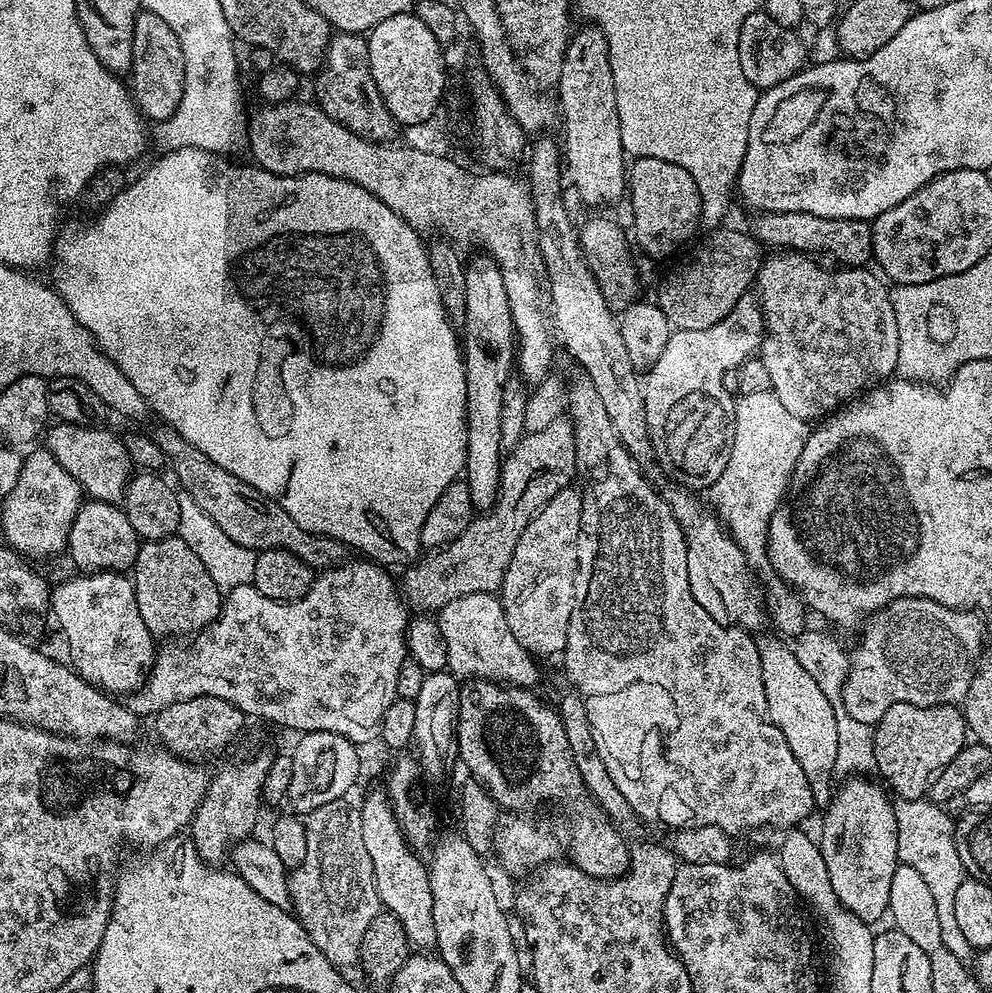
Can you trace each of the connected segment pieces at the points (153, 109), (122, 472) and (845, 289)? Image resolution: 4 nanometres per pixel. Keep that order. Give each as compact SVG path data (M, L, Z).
M143 10L137 13L134 22L131 76L130 91L141 117L152 122L171 120L182 102L185 81L181 47L178 46L178 37L170 30L170 25L165 19Z
M56 422L47 429L46 447L54 458L58 458L58 466L62 466L66 474L77 480L91 499L120 504L126 494L126 486L134 475L134 465L123 439L115 436L110 429L108 426L87 428Z
M791 250L769 255L760 268L755 287L760 288L758 299L764 309L766 329L758 358L766 362L772 383L771 392L778 402L782 402L782 406L786 406L786 410L790 410L790 414L794 414L794 418L816 422L884 383L896 372L898 318L894 314L889 285L876 272L877 277L868 272L867 267L847 266L836 270L840 272L831 272L812 260L815 259L811 255Z

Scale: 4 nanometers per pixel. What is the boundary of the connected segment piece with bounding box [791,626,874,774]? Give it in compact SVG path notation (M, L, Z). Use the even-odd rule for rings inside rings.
M812 626L805 627L794 637L791 650L798 658L803 669L814 678L815 684L826 694L834 708L834 717L838 724L838 760L836 772L844 774L868 774L874 768L874 728L866 722L858 722L846 712L844 705L844 683L848 677L850 656L844 648L828 632L819 632Z

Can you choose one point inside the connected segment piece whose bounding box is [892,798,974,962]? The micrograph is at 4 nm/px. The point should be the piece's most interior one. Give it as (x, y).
(926, 835)

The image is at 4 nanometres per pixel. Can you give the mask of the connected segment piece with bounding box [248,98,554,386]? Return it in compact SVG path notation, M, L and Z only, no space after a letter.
M293 98L285 102L285 104L264 104L255 113L254 111L248 118L248 152L253 156L255 163L259 167L264 168L268 172L274 173L276 176L304 176L307 172L317 172L318 174L326 174L333 176L339 180L349 180L358 186L362 186L366 190L370 190L370 194L374 194L382 202L386 202L386 206L390 206L390 210L394 210L394 214L399 216L411 226L415 232L427 234L427 232L440 232L449 241L455 242L457 245L469 244L470 247L483 250L487 255L495 260L496 265L502 270L502 278L506 282L506 298L510 298L510 314L512 321L516 327L516 339L518 341L518 372L521 377L529 385L539 386L544 380L549 379L552 368L552 340L554 341L554 324L550 319L550 308L546 303L546 275L544 273L544 258L540 253L540 235L538 234L538 226L536 225L536 211L534 210L534 202L532 201L531 190L527 179L511 176L511 171L493 171L483 170L484 172L464 172L464 168L460 164L455 164L451 160L451 155L445 154L426 154L425 151L414 150L407 146L399 146L400 148L391 148L393 145L388 142L377 142L375 140L367 140L358 134L354 134L346 126L342 126L334 118L330 118L330 114L326 114L321 110L320 105L315 102L303 104L300 98Z

